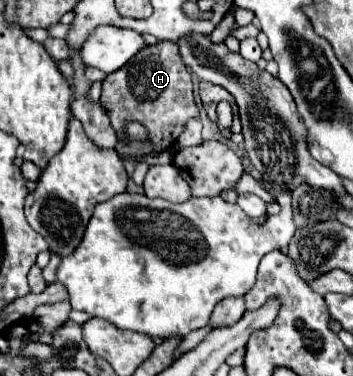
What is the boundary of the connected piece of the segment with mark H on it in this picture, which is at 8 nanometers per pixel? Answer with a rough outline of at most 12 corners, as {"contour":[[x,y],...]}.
{"contour":[[161,40],[101,84],[117,138],[169,150],[199,118],[179,46]]}

